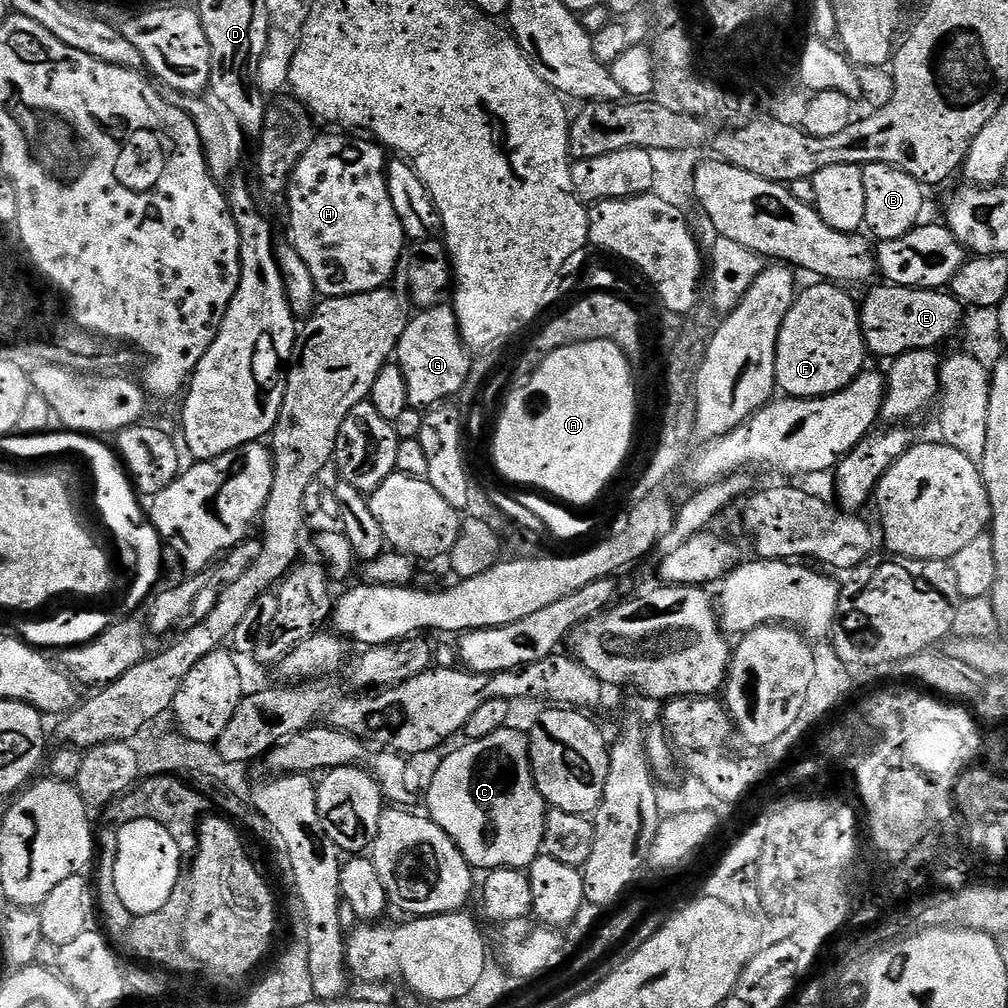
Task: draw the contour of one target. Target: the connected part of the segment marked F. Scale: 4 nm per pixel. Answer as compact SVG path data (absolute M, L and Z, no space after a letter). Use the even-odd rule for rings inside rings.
M832 282L812 283L816 284L797 295L776 339L776 387L788 398L819 398L850 386L853 378L865 371L864 359L869 359L870 356L868 349L864 347L857 301L852 301L852 296L848 293L851 291Z

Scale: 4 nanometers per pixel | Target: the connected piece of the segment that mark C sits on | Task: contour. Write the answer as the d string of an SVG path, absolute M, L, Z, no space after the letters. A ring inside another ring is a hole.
M505 726L486 738L469 741L442 759L430 786L424 792L427 815L455 841L470 867L481 872L499 868L531 867L543 851L548 805L533 778L529 735Z

